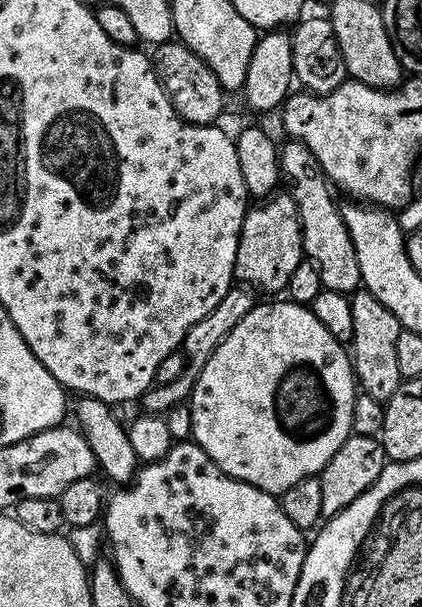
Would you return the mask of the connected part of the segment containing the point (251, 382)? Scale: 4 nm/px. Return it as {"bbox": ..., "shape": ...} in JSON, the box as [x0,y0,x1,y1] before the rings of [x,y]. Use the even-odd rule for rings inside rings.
{"bbox":[190,302,357,496],"shape":[[[268,302],[265,306],[256,304],[250,312],[246,312],[246,316],[242,316],[242,320],[238,320],[234,332],[230,332],[230,336],[226,336],[226,340],[218,344],[214,356],[206,360],[202,372],[196,376],[196,383],[192,385],[190,395],[192,438],[212,457],[214,464],[222,468],[222,472],[251,486],[257,486],[259,490],[265,490],[267,494],[279,496],[286,488],[290,488],[290,484],[298,484],[298,480],[319,475],[321,468],[330,460],[330,456],[334,456],[334,452],[342,448],[342,444],[352,434],[350,412],[354,410],[357,393],[356,375],[352,372],[352,359],[345,343],[330,336],[330,332],[326,332],[322,320],[314,316],[312,309],[307,305],[299,306],[296,302]]]}

